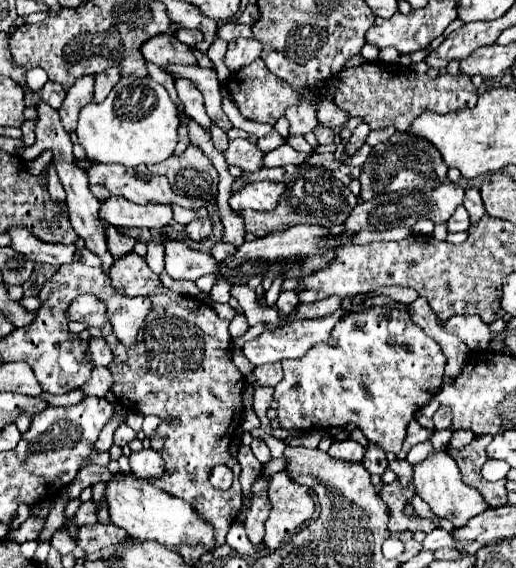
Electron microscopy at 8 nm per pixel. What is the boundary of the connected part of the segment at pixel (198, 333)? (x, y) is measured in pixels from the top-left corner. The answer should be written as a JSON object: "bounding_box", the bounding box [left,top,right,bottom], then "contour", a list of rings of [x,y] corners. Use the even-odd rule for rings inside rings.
{"bounding_box":[67,253,245,547],"contour":[[[137,253],[115,259],[107,275],[119,293],[131,297],[147,295],[153,301],[153,311],[137,335],[137,345],[123,347],[117,343],[105,319],[105,305],[93,295],[84,294],[73,299],[67,309],[67,319],[101,329],[103,339],[115,355],[109,365],[113,393],[125,409],[137,409],[143,415],[159,415],[161,419],[165,419],[165,415],[179,417],[177,427],[161,423],[151,435],[151,447],[161,451],[167,459],[167,475],[153,479],[153,483],[165,493],[187,501],[201,519],[209,521],[215,531],[215,547],[221,547],[229,525],[243,505],[239,485],[241,467],[229,453],[229,443],[241,423],[241,391],[245,389],[245,377],[227,357],[231,343],[229,321],[221,319],[207,303],[163,287],[159,275],[155,275]],[[219,463],[229,465],[235,473],[229,491],[219,491],[209,483],[209,473]]]}

